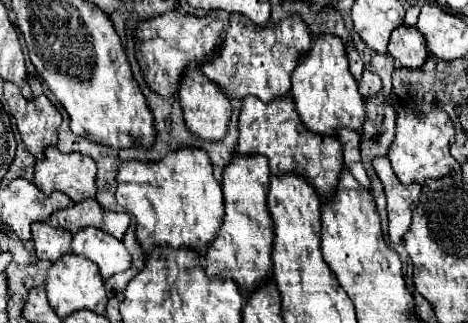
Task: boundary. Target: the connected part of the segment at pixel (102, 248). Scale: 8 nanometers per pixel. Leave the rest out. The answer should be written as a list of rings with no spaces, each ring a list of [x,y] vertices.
[[[86,227],[78,233],[74,233],[72,239],[72,253],[82,255],[98,265],[98,271],[102,279],[130,269],[130,253],[126,251],[124,243],[110,237],[108,233],[102,233],[100,229]]]

